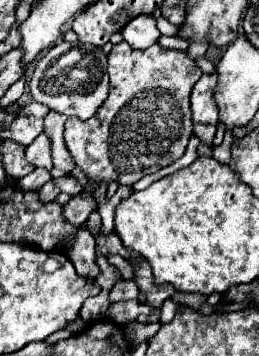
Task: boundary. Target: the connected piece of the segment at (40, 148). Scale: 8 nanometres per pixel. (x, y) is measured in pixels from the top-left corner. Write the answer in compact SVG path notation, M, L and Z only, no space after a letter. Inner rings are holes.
M42 133L32 145L26 147L26 159L28 159L34 167L44 167L44 169L50 169L50 167L52 167L50 141L48 141L48 135L46 135L46 133Z

